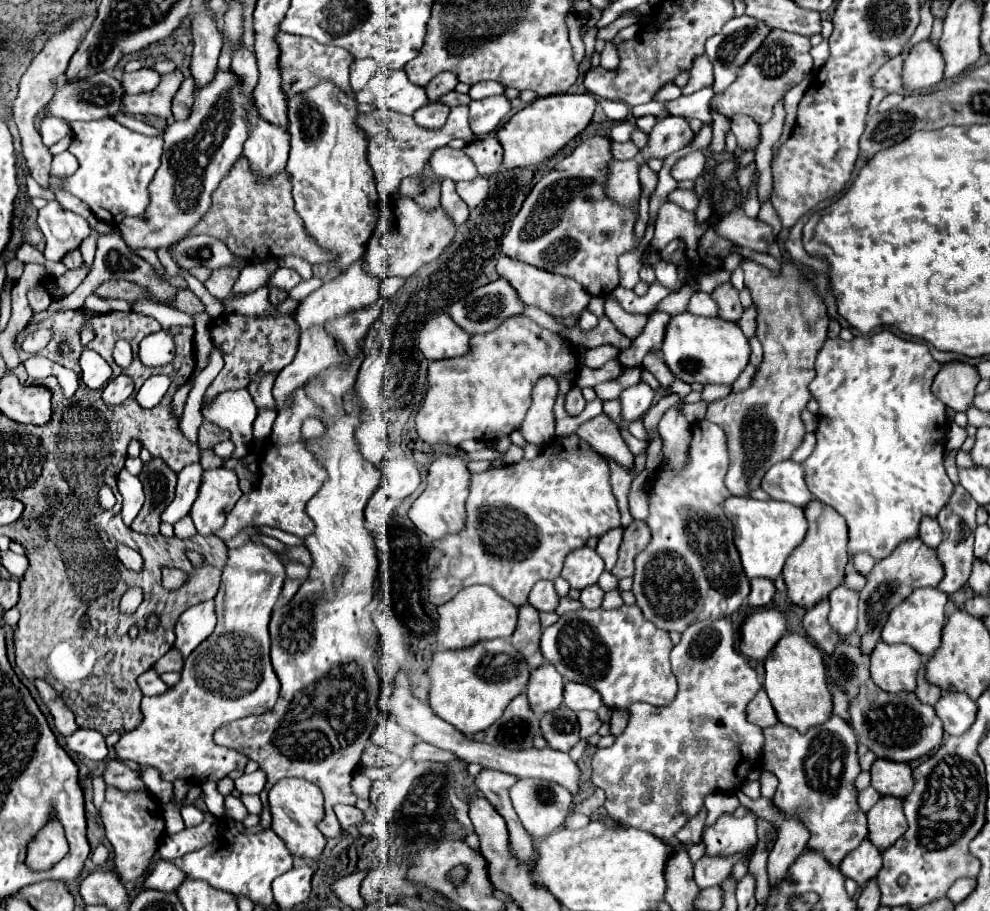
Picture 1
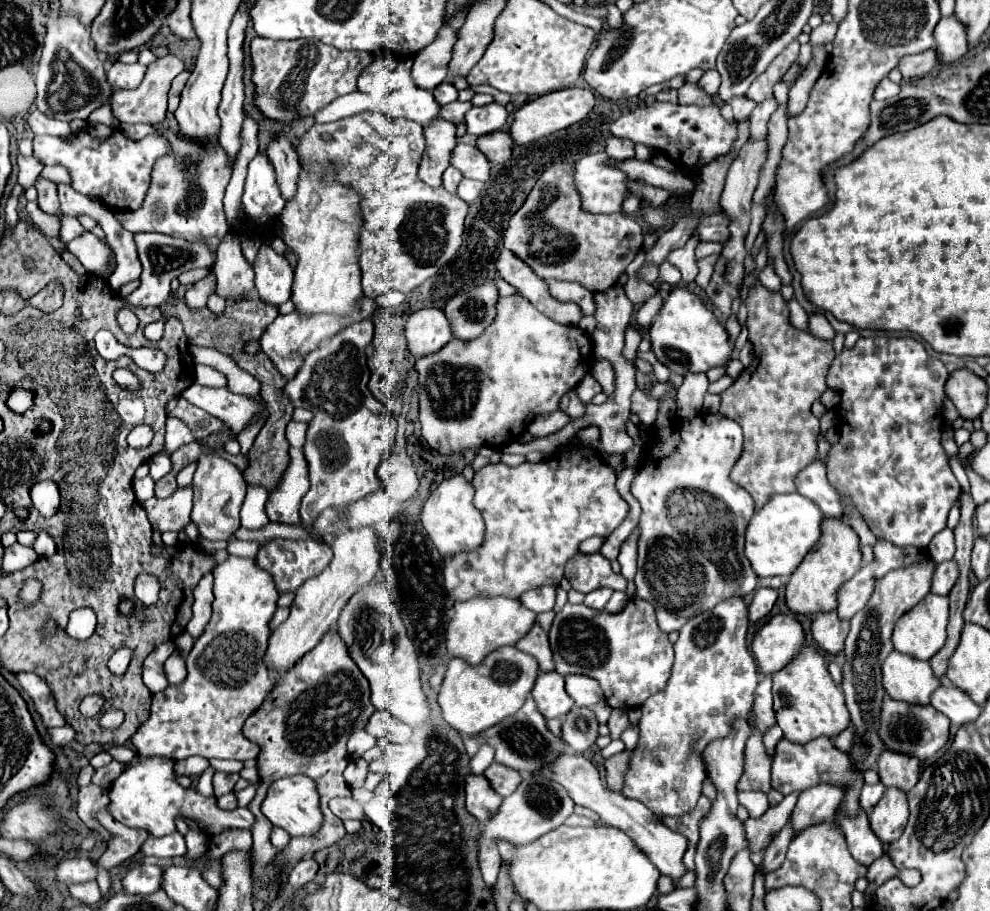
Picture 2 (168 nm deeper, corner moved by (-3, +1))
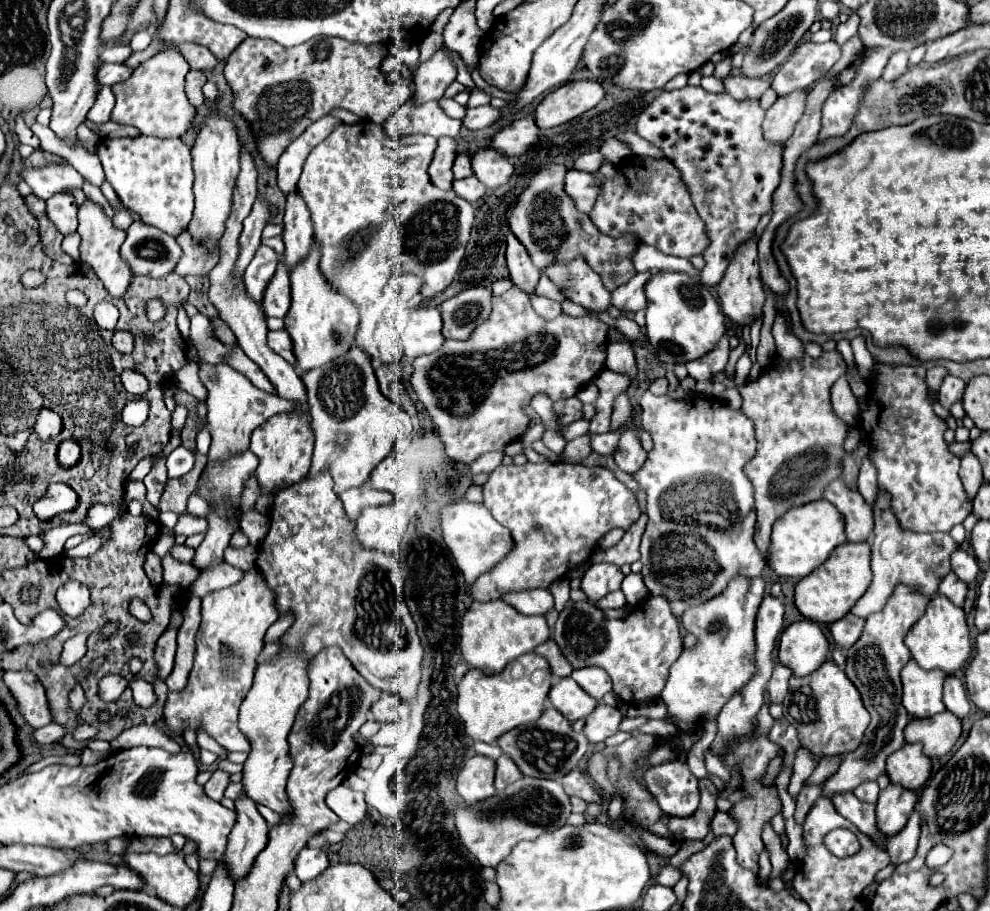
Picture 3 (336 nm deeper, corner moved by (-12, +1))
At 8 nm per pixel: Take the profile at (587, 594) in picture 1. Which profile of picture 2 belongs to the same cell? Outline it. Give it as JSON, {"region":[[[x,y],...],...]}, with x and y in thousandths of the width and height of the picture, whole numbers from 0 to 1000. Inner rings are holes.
{"region":[[[615,645],[599,648],[599,650],[595,650],[595,652],[591,654],[591,663],[593,663],[593,665],[597,665],[597,667],[601,667],[601,670],[609,670],[609,667],[611,667],[611,663],[615,661],[617,652],[619,652],[619,648],[615,648]]]}

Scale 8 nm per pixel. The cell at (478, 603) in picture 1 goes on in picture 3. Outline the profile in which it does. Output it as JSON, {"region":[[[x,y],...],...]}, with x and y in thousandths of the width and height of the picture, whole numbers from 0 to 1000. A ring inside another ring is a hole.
{"region":[[[509,659],[497,661],[479,661],[467,678],[465,694],[465,714],[469,724],[491,740],[503,740],[513,727],[525,718],[537,716],[543,707],[556,700],[556,692],[549,676],[531,676]]]}

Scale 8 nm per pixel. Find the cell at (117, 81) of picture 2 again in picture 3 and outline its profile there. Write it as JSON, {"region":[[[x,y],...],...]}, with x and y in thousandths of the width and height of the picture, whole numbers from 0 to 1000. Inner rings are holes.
{"region":[[[101,70],[101,81],[99,88],[105,94],[115,94],[119,90],[129,88],[129,83],[133,83],[135,75],[127,72],[127,70]]]}

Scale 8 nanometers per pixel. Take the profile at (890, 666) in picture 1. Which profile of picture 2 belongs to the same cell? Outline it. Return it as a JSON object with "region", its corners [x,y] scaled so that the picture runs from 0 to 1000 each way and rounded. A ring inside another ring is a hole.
{"region":[[[906,714],[892,727],[892,753],[902,768],[934,775],[948,751],[938,727],[924,724]]]}

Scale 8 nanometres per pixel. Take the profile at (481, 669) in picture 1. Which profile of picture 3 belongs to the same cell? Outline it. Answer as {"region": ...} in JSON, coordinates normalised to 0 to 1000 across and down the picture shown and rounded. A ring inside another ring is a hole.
{"region":[[[539,716],[523,720],[499,742],[491,742],[487,735],[475,733],[463,749],[463,784],[469,793],[471,806],[495,817],[509,804],[545,788],[558,746],[554,727]]]}

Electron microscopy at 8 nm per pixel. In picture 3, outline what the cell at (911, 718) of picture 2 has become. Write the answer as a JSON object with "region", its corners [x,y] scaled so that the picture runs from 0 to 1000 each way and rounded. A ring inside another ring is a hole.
{"region":[[[954,779],[939,788],[921,786],[915,801],[917,817],[931,817],[937,832],[949,832],[958,828],[972,806],[972,795],[968,786]]]}

